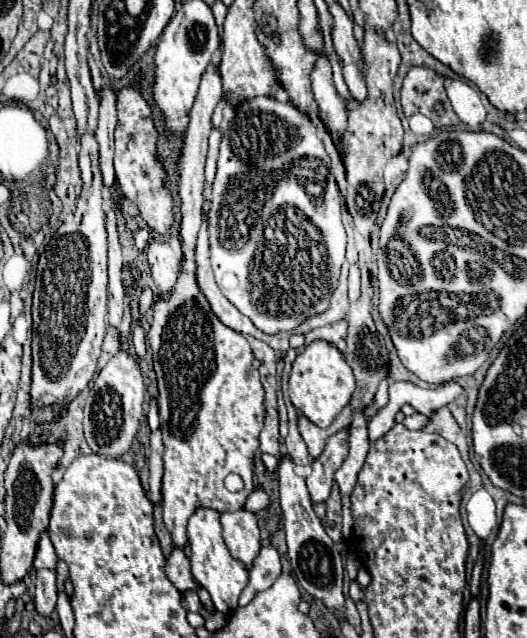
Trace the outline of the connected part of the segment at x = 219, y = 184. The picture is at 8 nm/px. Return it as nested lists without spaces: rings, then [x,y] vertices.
[[[253,97],[247,99],[235,113],[235,119],[229,123],[227,131],[221,137],[219,157],[217,157],[217,175],[213,181],[211,197],[209,197],[209,239],[211,239],[211,265],[215,271],[215,281],[221,293],[243,313],[253,325],[267,333],[277,335],[283,331],[297,329],[297,315],[277,315],[277,319],[269,319],[269,315],[257,315],[253,311],[253,299],[249,299],[249,263],[253,263],[253,251],[257,251],[257,243],[261,243],[261,227],[265,227],[265,219],[277,211],[277,207],[285,207],[285,203],[293,203],[317,231],[321,231],[321,239],[325,239],[325,255],[329,255],[329,271],[341,271],[345,261],[345,231],[341,223],[341,197],[331,175],[331,159],[319,139],[315,125],[307,115],[303,115],[291,103],[277,101],[273,97]]]

